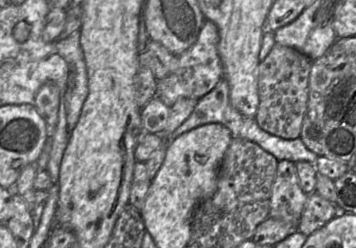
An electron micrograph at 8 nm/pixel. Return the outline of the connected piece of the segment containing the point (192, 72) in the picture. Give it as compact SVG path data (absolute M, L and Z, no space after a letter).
M205 20L197 41L177 56L177 67L167 77L157 80L156 96L169 108L180 98L200 99L223 78L222 62L218 53L219 33L214 22Z

